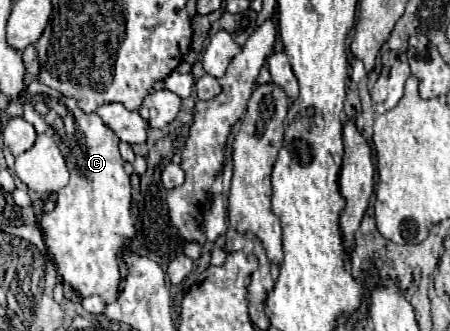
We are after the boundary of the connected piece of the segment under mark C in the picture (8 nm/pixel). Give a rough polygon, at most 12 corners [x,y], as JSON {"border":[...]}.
{"border":[[39,80],[23,118],[71,172],[41,218],[81,298],[119,296],[137,236],[119,138]]}

